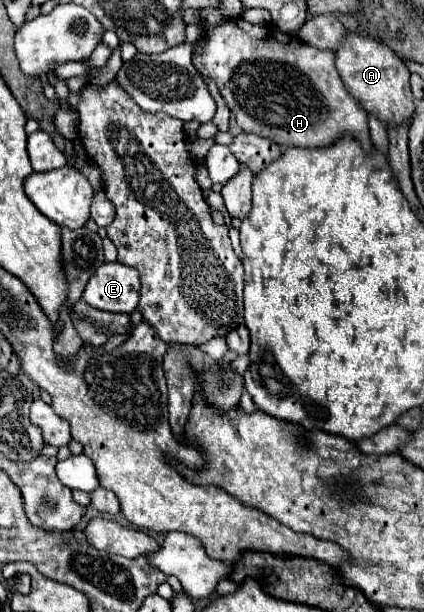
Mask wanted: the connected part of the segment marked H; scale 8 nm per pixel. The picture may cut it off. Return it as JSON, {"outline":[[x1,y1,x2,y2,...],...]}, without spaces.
{"outline":[[238,17,206,29,200,37,198,51,194,53,192,63,204,79,212,79,216,83,230,113,246,133,262,135,278,145,324,147,336,141,340,133,350,131,350,135,356,137,364,149,372,149,366,125,368,113,344,87,344,81,334,67,332,51,310,47,298,37,280,33,272,25,252,25,246,19]]}

